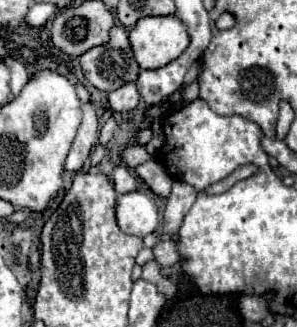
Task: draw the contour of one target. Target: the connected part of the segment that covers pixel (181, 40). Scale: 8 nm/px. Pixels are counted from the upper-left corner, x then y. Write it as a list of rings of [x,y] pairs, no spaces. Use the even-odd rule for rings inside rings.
[[[147,16],[131,28],[129,44],[141,68],[161,68],[181,56],[189,34],[177,16]]]

